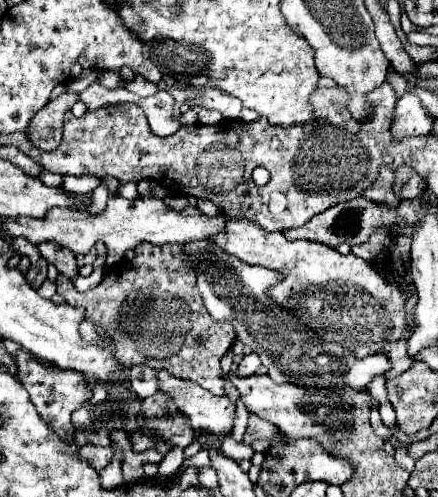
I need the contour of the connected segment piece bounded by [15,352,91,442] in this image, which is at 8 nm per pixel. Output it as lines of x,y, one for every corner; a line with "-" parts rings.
17,352
15,360
17,360
17,370
19,370
17,376
19,376
21,384
27,388
27,392
31,396
31,402
35,404
37,412
43,416
49,430
55,436
59,436
61,440
73,442
77,430
73,428
71,414
77,408
81,408
83,402
87,402
91,398
91,390
89,390
89,384
85,382
85,378
83,378
83,374
75,374
75,372
69,372
69,370
59,370
55,366
43,366
35,360
33,354
27,354
27,352

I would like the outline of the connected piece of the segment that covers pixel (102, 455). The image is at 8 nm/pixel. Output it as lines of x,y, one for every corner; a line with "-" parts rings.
85,444
77,450
81,454
83,460
89,462
91,468
95,468
97,472
103,470
111,460
113,460
113,448
107,446
107,448
99,448
99,446
93,446
93,444

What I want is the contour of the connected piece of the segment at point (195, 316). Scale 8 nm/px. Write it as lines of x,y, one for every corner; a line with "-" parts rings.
143,242
135,248
135,258
131,262
123,262
123,264
119,262
113,268
109,268
103,282
89,292
77,292
73,282
67,280
63,274
59,274
55,282
57,294
61,294
67,300
67,304
85,308
86,320
80,326
82,338
90,344
102,346
103,342
97,335
94,325
99,324
115,343
115,358
123,366
129,368
135,364
147,364
155,370
165,368
183,380
197,382
205,390
225,396
219,360
231,348
235,340
235,330
229,322
215,322
207,314
199,298
199,290
195,290
195,268
191,268
191,262
181,252
181,248
183,246
179,244
153,246
153,244

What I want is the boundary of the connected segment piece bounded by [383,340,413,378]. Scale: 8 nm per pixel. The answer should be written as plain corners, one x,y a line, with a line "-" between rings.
399,340
399,342
391,342
389,348
383,348
383,354
387,354
393,362
393,368
391,368
391,374
387,374
387,378
395,378
399,376
401,372
405,372
413,360
409,358
407,354
407,342
405,340

